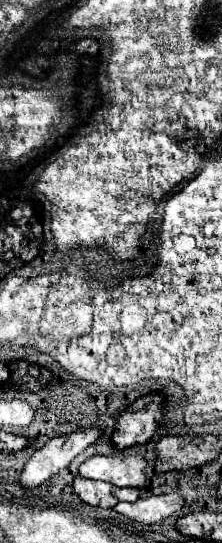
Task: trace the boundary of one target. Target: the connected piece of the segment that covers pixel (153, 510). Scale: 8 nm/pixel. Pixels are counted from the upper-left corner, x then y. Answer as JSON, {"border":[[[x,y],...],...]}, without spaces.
{"border":[[[168,493],[168,495],[138,499],[136,503],[118,503],[114,511],[140,523],[158,523],[178,513],[182,507],[184,507],[184,497],[180,497],[180,493]]]}

